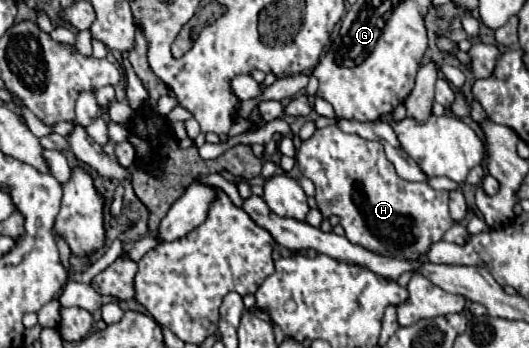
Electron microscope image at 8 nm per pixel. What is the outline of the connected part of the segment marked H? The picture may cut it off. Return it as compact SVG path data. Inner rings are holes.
M337 125L315 129L315 133L303 141L297 155L297 165L305 177L315 183L315 199L325 217L337 215L345 229L345 237L365 249L397 259L419 259L427 253L433 241L441 241L443 233L453 225L449 215L449 191L435 191L427 183L411 183L395 173L393 163L385 157L383 145L363 139L359 135L343 133Z

